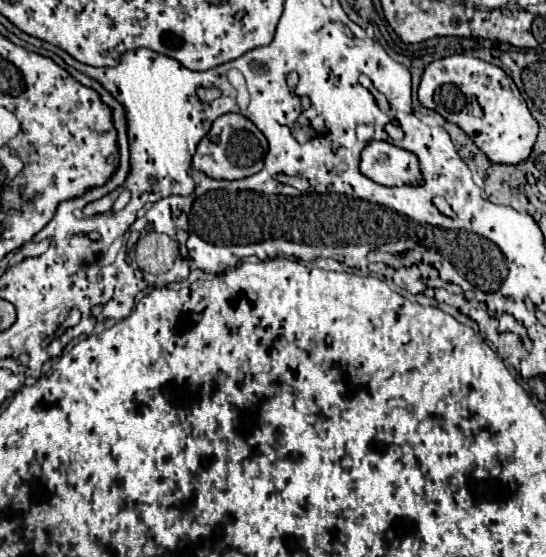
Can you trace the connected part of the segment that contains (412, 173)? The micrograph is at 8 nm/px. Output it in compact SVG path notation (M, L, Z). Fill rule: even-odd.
M372 140L362 152L360 172L382 186L420 186L424 182L416 154L390 142Z

